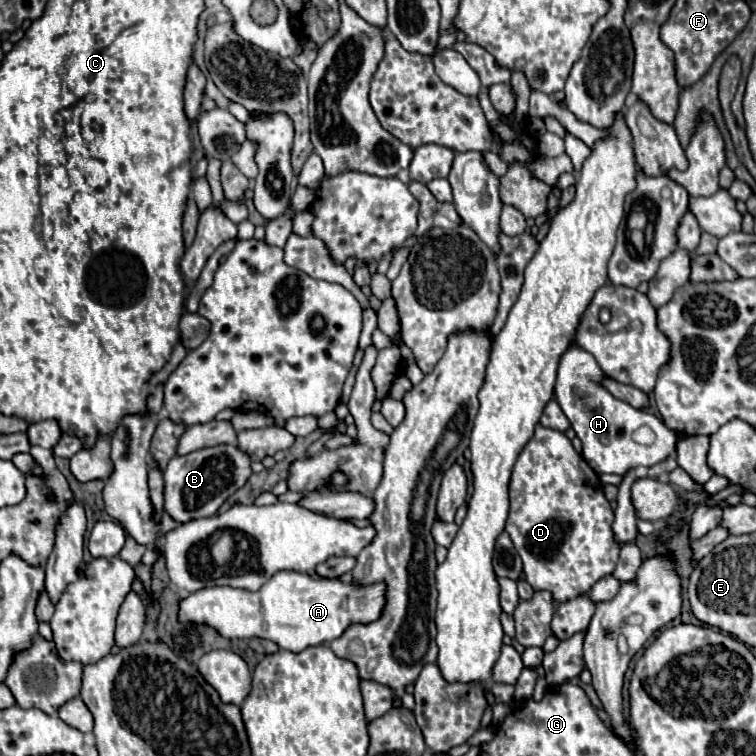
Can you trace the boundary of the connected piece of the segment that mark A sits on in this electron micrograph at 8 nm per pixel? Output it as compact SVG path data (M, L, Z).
M279 571L275 573L261 589L247 591L235 587L203 587L189 597L181 599L177 619L181 623L203 623L219 631L225 639L251 639L261 637L275 641L281 649L303 651L311 645L321 645L337 639L351 623L369 623L379 617L383 609L383 583L371 587L355 587L353 583L341 583L339 579L311 579L309 575L299 575L297 571Z

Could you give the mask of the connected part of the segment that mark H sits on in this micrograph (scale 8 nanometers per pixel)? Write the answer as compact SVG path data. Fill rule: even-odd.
M571 345L559 363L555 399L561 405L563 413L567 415L577 437L581 439L583 443L581 453L583 459L591 465L591 469L599 475L601 473L625 475L629 469L635 469L639 465L651 467L673 455L677 445L677 433L665 427L665 423L655 415L647 415L645 411L615 399L609 391L603 391L603 387L599 387L599 379L603 379L603 371L595 363L593 355ZM641 427L649 427L657 435L651 445L639 445L633 439L633 433L639 431Z

